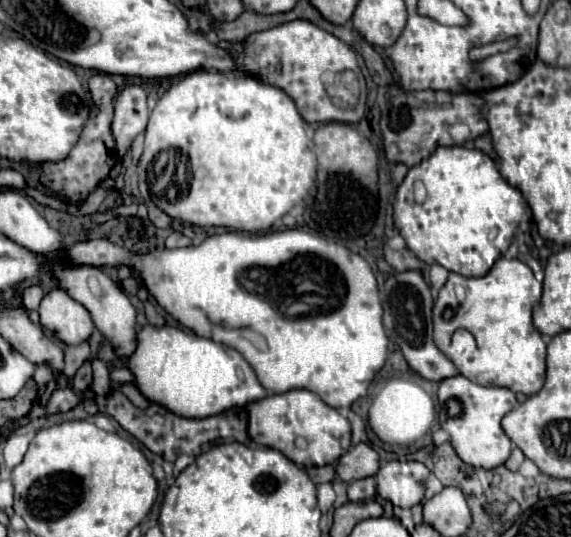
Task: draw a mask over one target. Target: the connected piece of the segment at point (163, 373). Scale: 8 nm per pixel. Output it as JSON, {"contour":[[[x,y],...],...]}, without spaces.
{"contour":[[[144,325],[138,331],[136,349],[128,357],[128,369],[134,375],[136,387],[148,401],[190,419],[218,415],[230,407],[244,407],[268,395],[250,363],[236,349],[170,325]]]}

